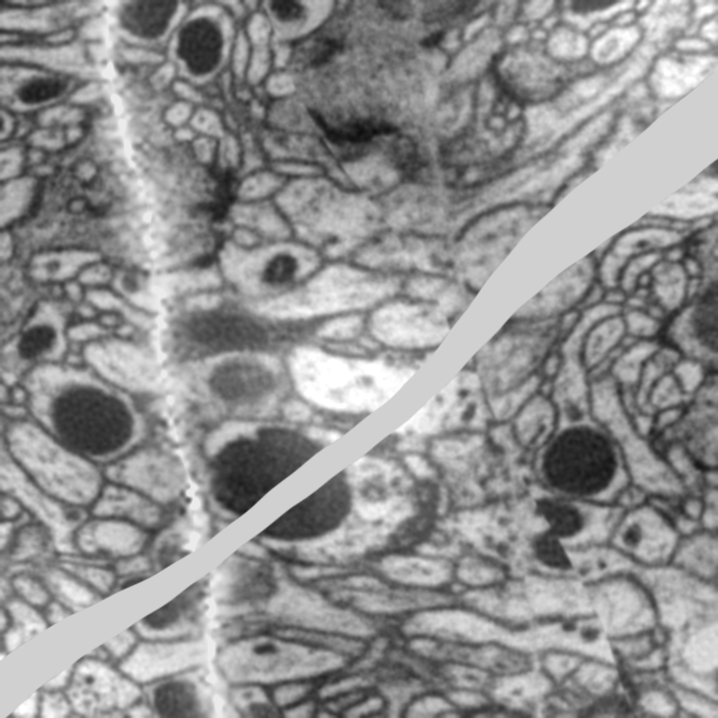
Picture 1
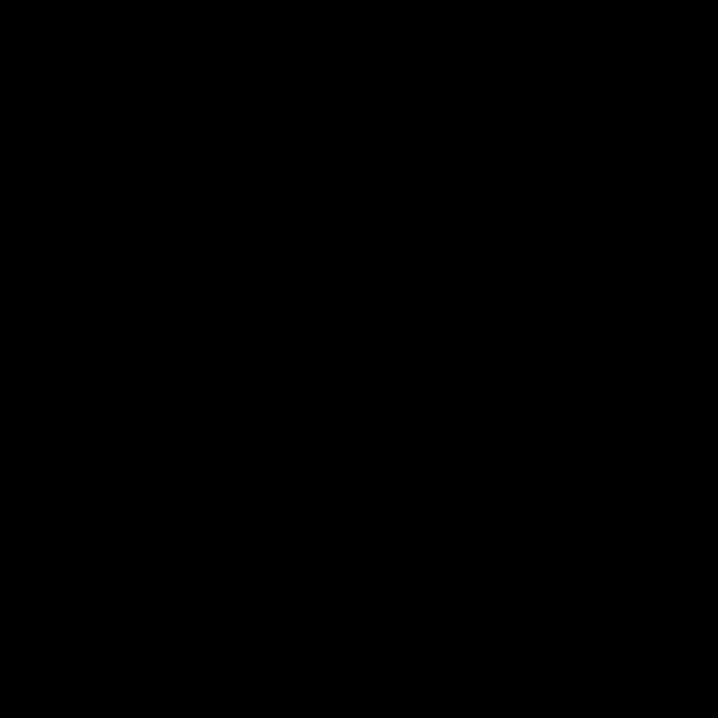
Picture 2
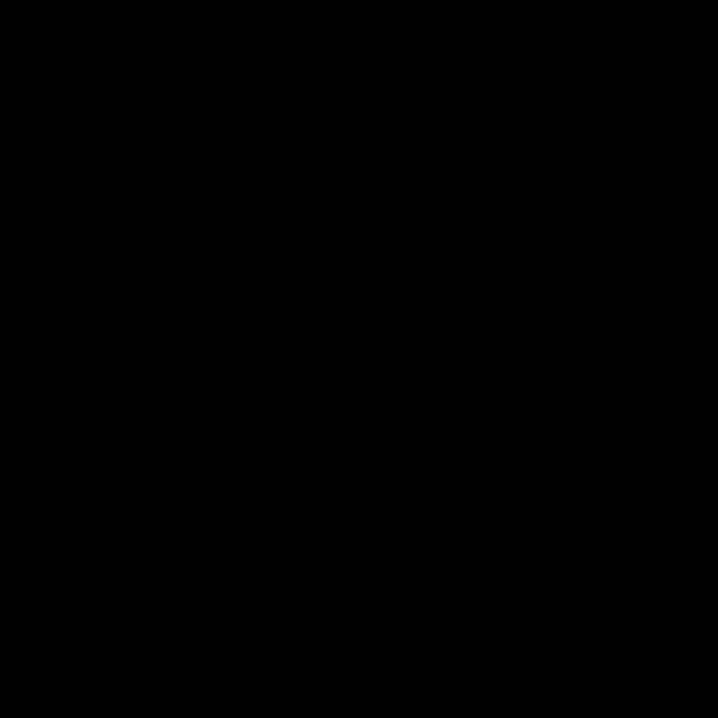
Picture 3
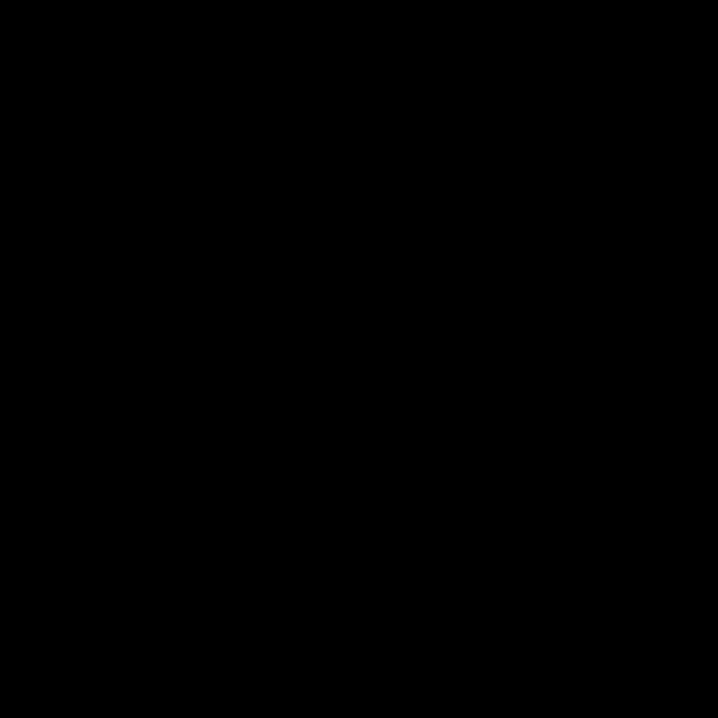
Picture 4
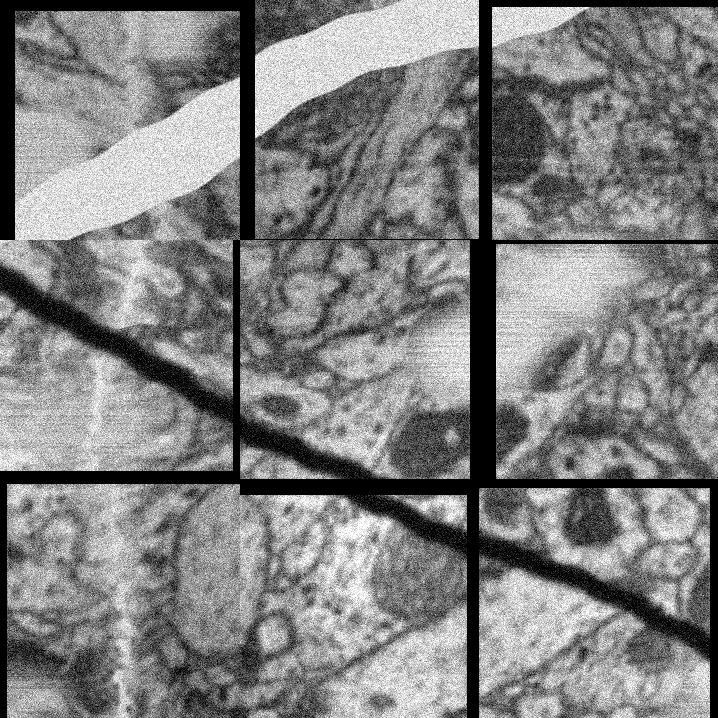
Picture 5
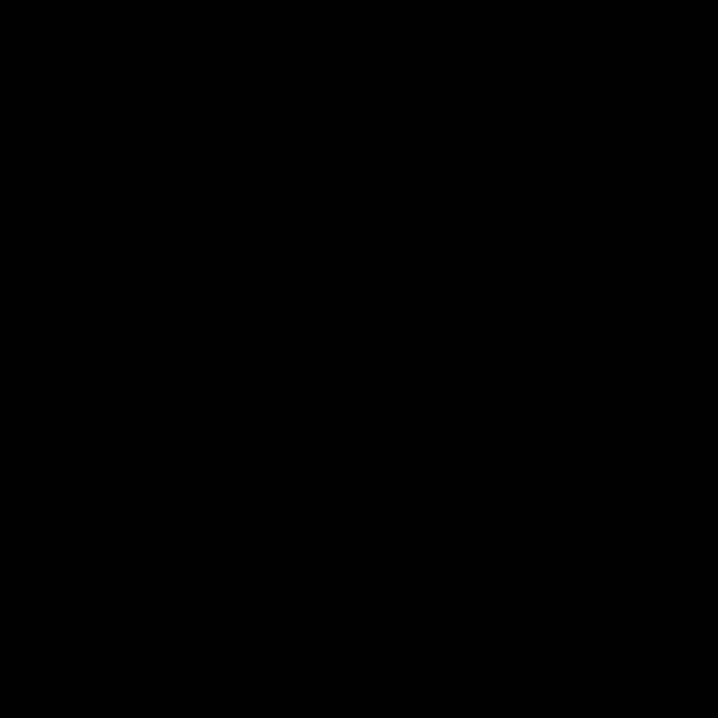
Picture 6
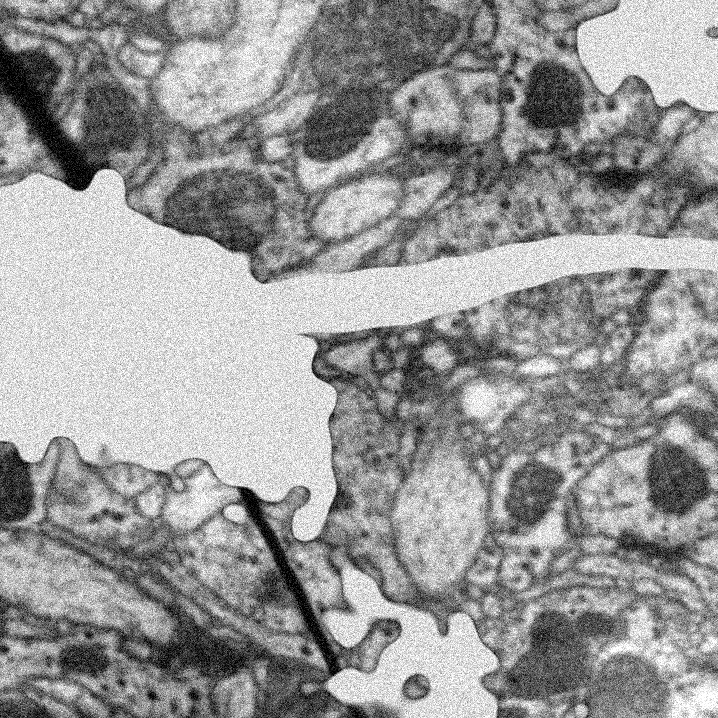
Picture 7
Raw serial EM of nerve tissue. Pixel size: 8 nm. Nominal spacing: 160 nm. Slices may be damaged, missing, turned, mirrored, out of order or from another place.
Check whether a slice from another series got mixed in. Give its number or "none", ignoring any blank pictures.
1

